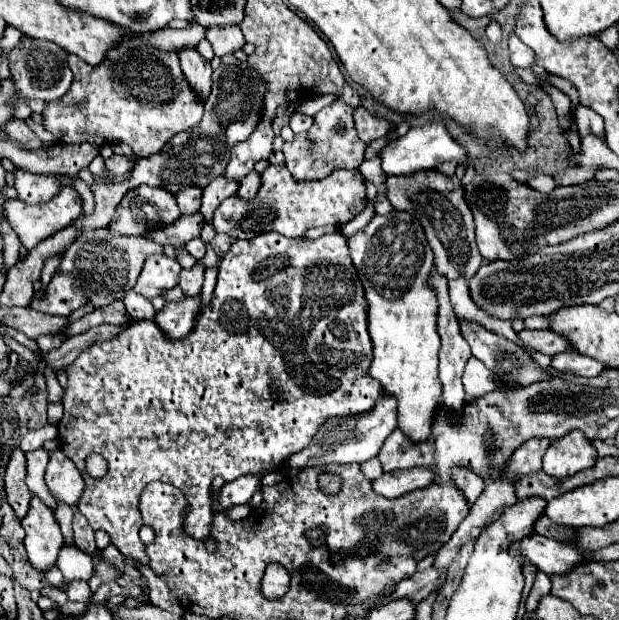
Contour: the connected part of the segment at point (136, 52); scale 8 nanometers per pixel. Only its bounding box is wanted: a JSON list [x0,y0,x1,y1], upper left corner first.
[42,22,207,158]

